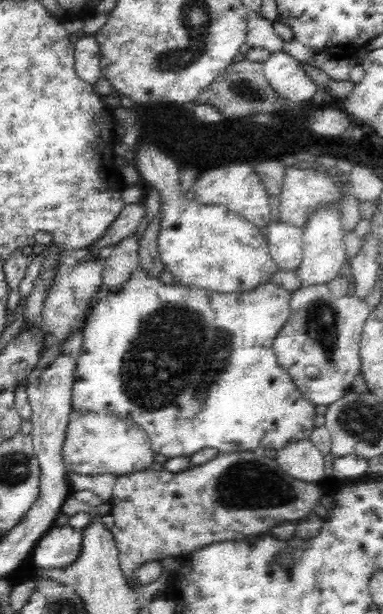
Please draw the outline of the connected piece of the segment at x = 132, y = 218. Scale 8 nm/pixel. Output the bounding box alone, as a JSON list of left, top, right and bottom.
[92,200,146,255]

